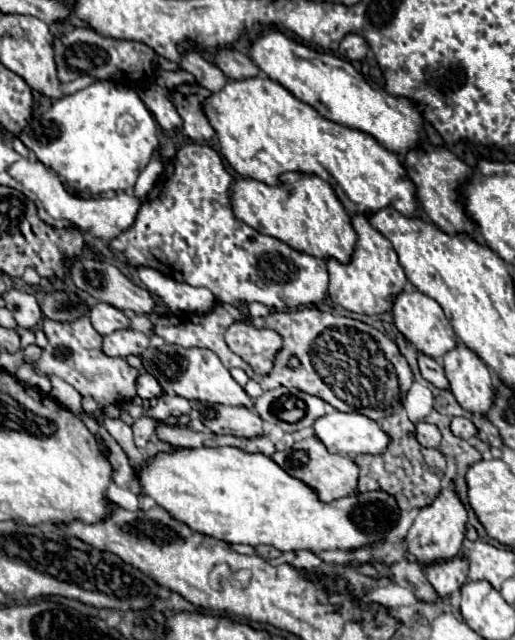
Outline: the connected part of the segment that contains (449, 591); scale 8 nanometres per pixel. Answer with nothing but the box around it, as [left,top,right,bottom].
[422,557,468,599]

